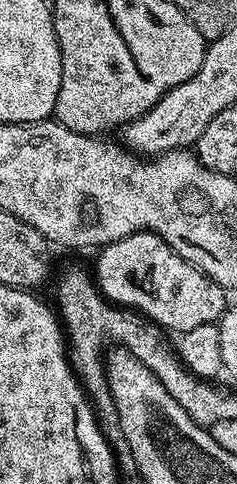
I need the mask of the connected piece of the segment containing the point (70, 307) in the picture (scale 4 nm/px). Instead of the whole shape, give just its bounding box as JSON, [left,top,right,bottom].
[55,268,176,456]

